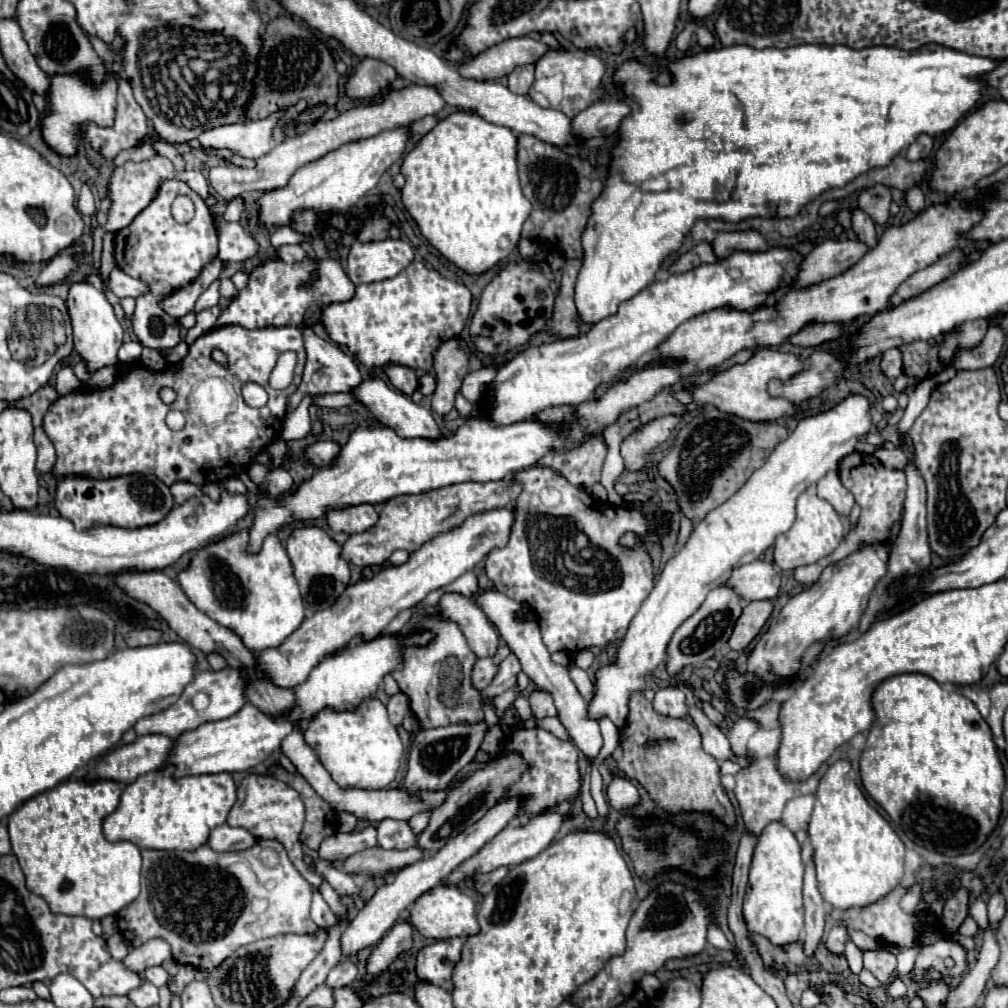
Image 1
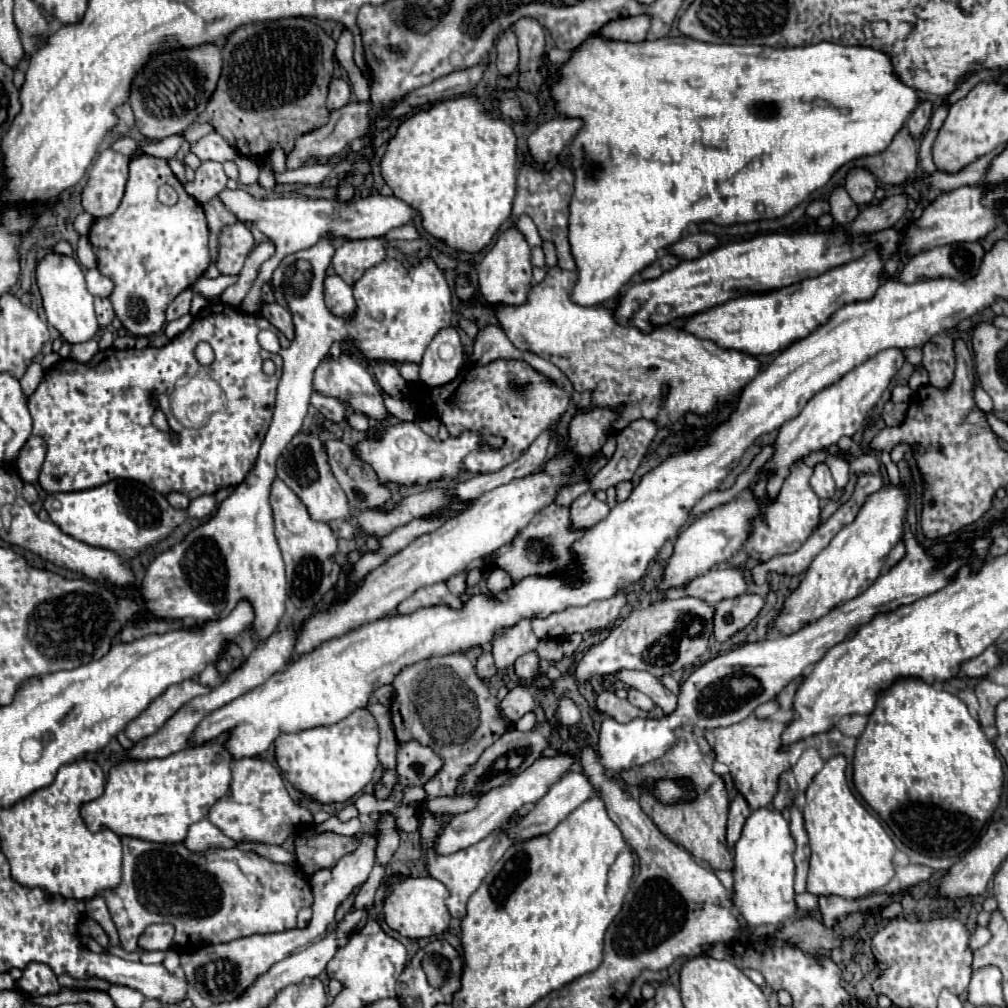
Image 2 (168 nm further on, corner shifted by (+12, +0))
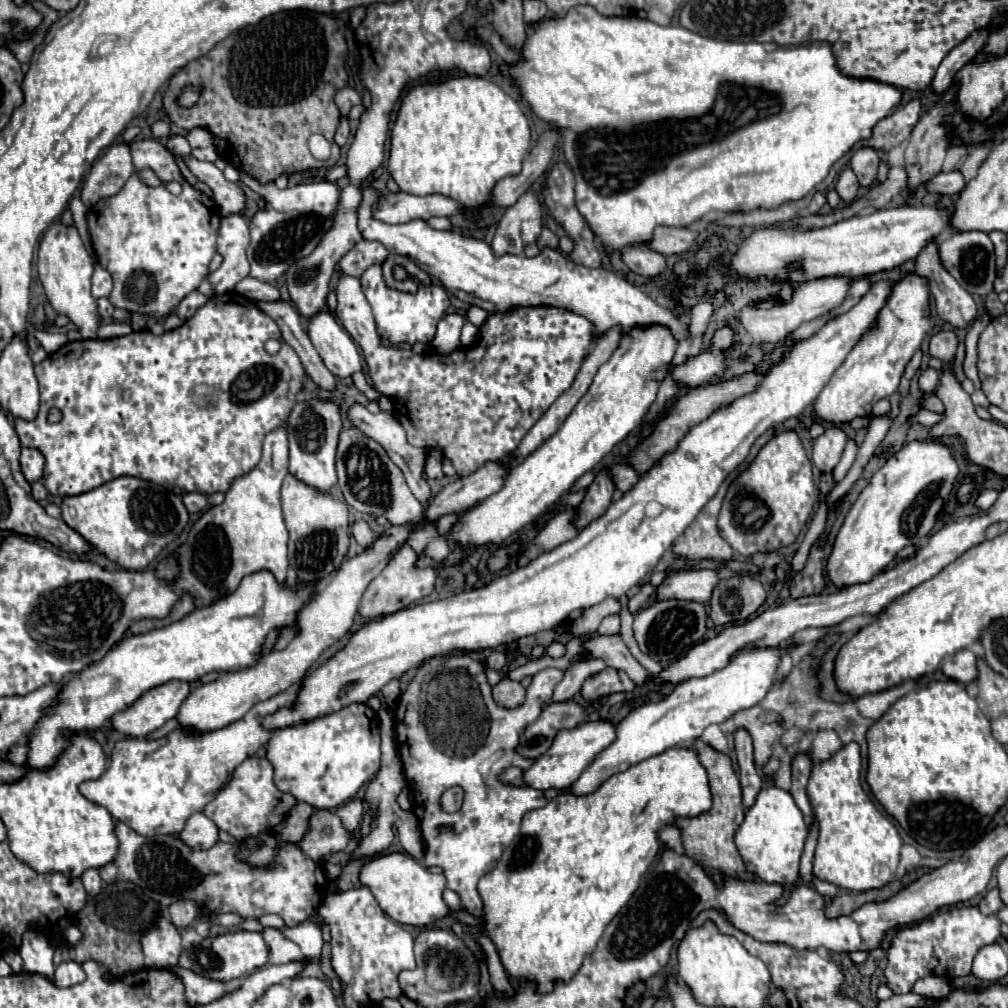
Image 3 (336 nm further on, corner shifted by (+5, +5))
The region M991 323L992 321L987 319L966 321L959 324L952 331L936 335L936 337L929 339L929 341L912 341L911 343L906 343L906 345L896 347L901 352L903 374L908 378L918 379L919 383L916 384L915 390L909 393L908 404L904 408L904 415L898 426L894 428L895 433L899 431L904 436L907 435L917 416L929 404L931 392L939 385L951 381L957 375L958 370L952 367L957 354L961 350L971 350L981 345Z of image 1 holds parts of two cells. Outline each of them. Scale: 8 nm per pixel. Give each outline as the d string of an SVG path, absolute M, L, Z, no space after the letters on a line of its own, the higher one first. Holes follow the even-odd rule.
M987 319L966 321L959 324L952 331L936 335L936 337L929 339L929 341L918 340L906 343L906 345L897 346L897 350L901 352L903 374L908 378L918 379L921 382L926 377L933 377L933 375L941 373L945 367L953 365L957 354L961 350L971 350L981 345L991 323L992 321Z
M952 365L945 367L941 373L933 375L933 377L926 377L921 382L916 384L915 390L909 393L908 404L904 408L904 415L898 423L898 426L894 428L894 431L899 431L903 435L907 435L909 429L913 425L917 416L923 412L925 406L929 404L931 392L934 391L939 385L951 381L957 375L958 370Z

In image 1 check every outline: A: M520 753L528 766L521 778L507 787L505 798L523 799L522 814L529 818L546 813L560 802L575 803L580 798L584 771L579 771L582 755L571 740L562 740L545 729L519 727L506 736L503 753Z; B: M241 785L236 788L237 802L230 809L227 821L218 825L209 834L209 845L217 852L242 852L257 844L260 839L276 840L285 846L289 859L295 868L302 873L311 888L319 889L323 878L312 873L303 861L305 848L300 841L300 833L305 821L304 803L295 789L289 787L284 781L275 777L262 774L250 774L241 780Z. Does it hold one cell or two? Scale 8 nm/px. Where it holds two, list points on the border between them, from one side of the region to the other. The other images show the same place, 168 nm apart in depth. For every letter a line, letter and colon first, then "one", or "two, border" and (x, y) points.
A: one
B: two, border (225, 822), (233, 826), (246, 828), (258, 839)

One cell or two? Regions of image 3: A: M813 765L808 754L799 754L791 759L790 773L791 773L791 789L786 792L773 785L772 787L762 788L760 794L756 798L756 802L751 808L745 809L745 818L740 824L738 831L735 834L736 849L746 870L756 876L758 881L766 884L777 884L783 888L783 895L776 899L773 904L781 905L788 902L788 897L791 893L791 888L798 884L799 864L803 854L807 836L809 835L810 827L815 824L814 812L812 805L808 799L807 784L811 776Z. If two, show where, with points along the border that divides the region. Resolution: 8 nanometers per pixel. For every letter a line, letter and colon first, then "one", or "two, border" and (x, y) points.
A: two, border (789, 791), (795, 805), (801, 811), (803, 821), (808, 829)

